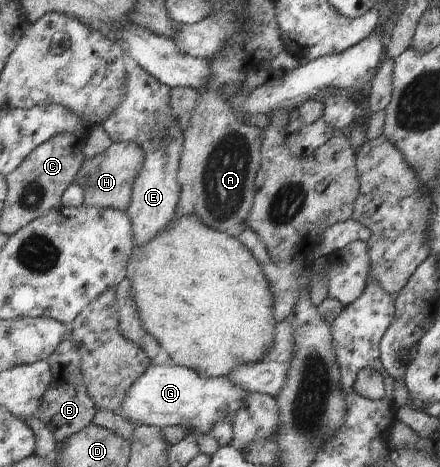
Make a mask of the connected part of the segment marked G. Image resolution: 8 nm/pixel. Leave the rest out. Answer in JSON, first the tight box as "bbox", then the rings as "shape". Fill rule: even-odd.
{"bbox":[117,364,247,435],"shape":[[[151,364],[145,373],[129,386],[125,401],[117,413],[133,427],[137,425],[159,429],[180,427],[194,434],[209,435],[213,422],[221,418],[231,418],[247,394],[239,386],[231,384],[226,376],[201,378],[193,370],[176,364],[170,366]]]}

